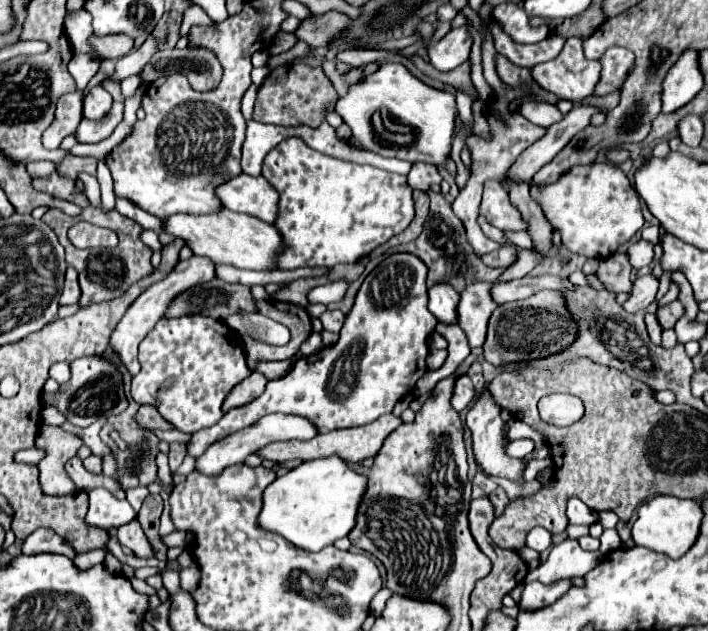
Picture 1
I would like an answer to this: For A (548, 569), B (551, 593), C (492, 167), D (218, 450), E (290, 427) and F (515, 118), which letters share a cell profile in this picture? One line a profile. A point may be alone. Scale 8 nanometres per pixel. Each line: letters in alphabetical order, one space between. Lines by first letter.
A
B
C F
D E

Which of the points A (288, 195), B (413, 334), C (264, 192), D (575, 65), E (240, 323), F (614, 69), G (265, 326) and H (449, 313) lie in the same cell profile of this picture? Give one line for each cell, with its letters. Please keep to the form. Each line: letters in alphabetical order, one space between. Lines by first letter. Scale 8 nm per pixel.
A
B
C
D
E G
F
H

